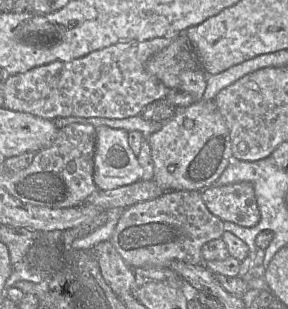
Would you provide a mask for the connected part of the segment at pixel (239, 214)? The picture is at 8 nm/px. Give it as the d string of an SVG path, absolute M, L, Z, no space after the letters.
M250 182L211 186L202 190L201 196L208 210L223 222L251 228L260 220L254 187Z

